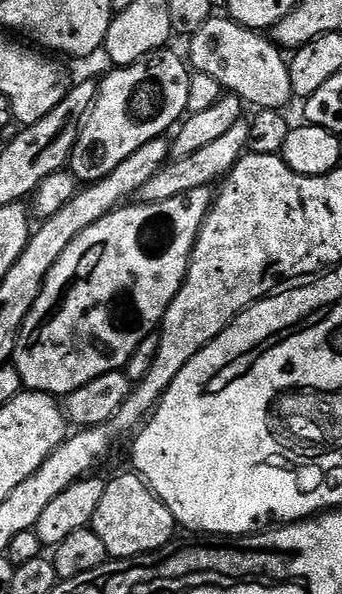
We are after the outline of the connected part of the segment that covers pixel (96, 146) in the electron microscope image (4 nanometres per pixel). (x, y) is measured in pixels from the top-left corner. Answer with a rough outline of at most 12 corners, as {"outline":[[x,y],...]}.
{"outline":[[172,48],[100,79],[73,149],[103,180],[187,114],[191,70]]}

